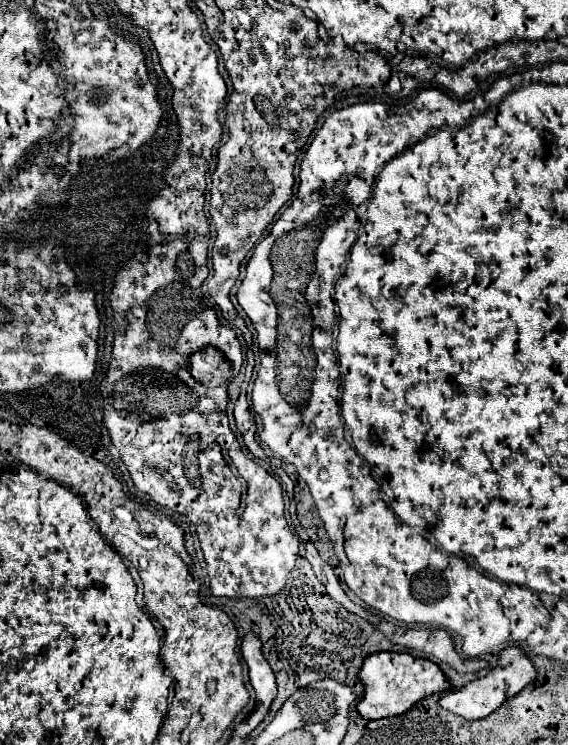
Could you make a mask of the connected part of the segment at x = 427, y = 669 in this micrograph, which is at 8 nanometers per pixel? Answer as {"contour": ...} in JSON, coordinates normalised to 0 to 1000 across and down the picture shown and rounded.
{"contour":[[[702,875],[650,878],[629,907],[643,923],[639,940],[629,945],[629,956],[646,966],[699,961],[702,956],[717,956],[724,945],[745,940],[745,934],[759,934],[794,923],[783,905],[773,899],[766,889],[752,883],[731,883],[724,878],[702,878]]]}

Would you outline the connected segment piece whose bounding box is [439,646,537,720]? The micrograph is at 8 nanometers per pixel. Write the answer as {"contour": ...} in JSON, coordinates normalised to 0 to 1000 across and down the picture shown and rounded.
{"contour":[[[900,867],[900,870],[889,870],[889,872],[879,875],[879,889],[868,899],[861,899],[857,907],[840,910],[840,913],[819,918],[808,926],[790,926],[773,940],[773,948],[798,956],[798,958],[805,958],[805,961],[815,961],[819,966],[843,966],[843,964],[861,961],[868,953],[875,953],[889,940],[914,932],[935,913],[942,913],[942,905],[945,905],[942,894],[928,883],[928,878],[917,870]]]}

